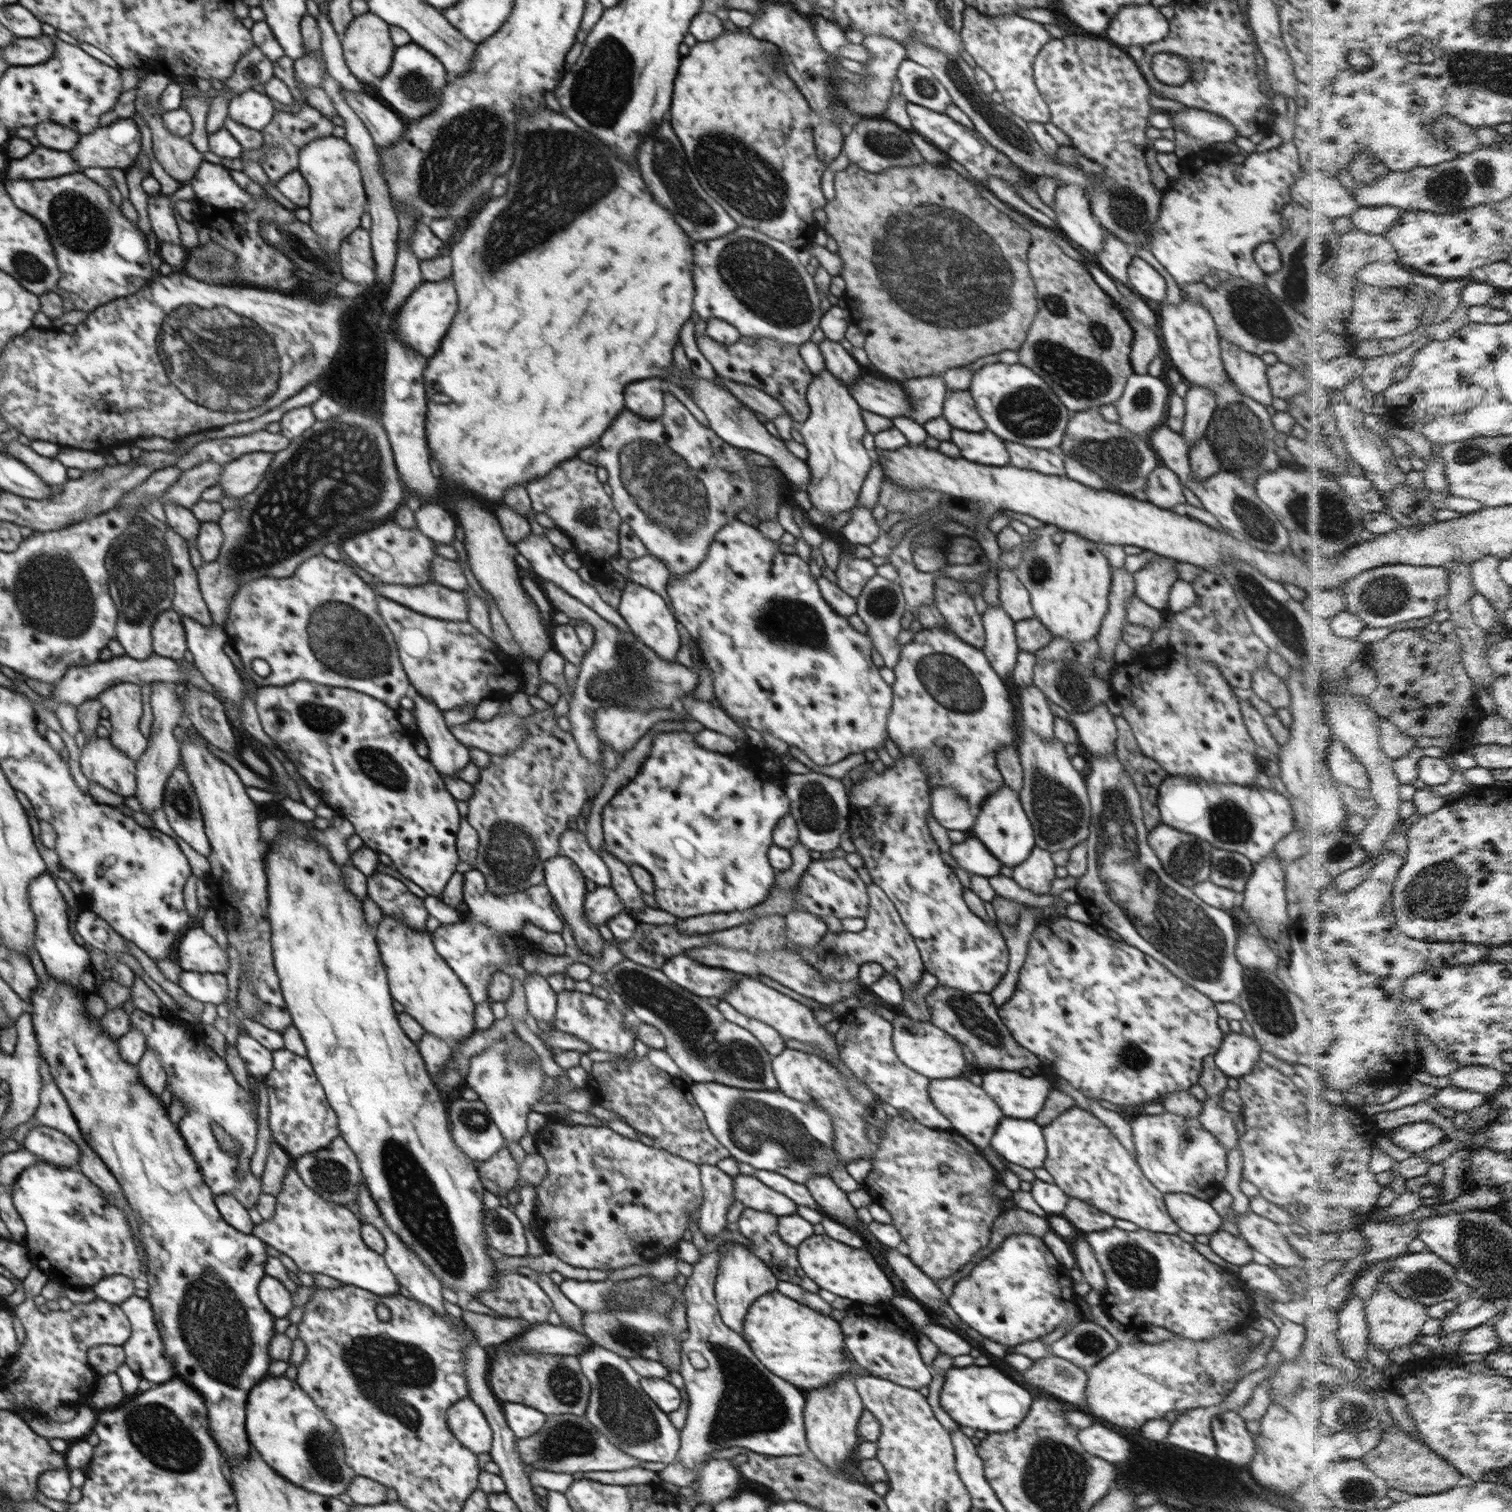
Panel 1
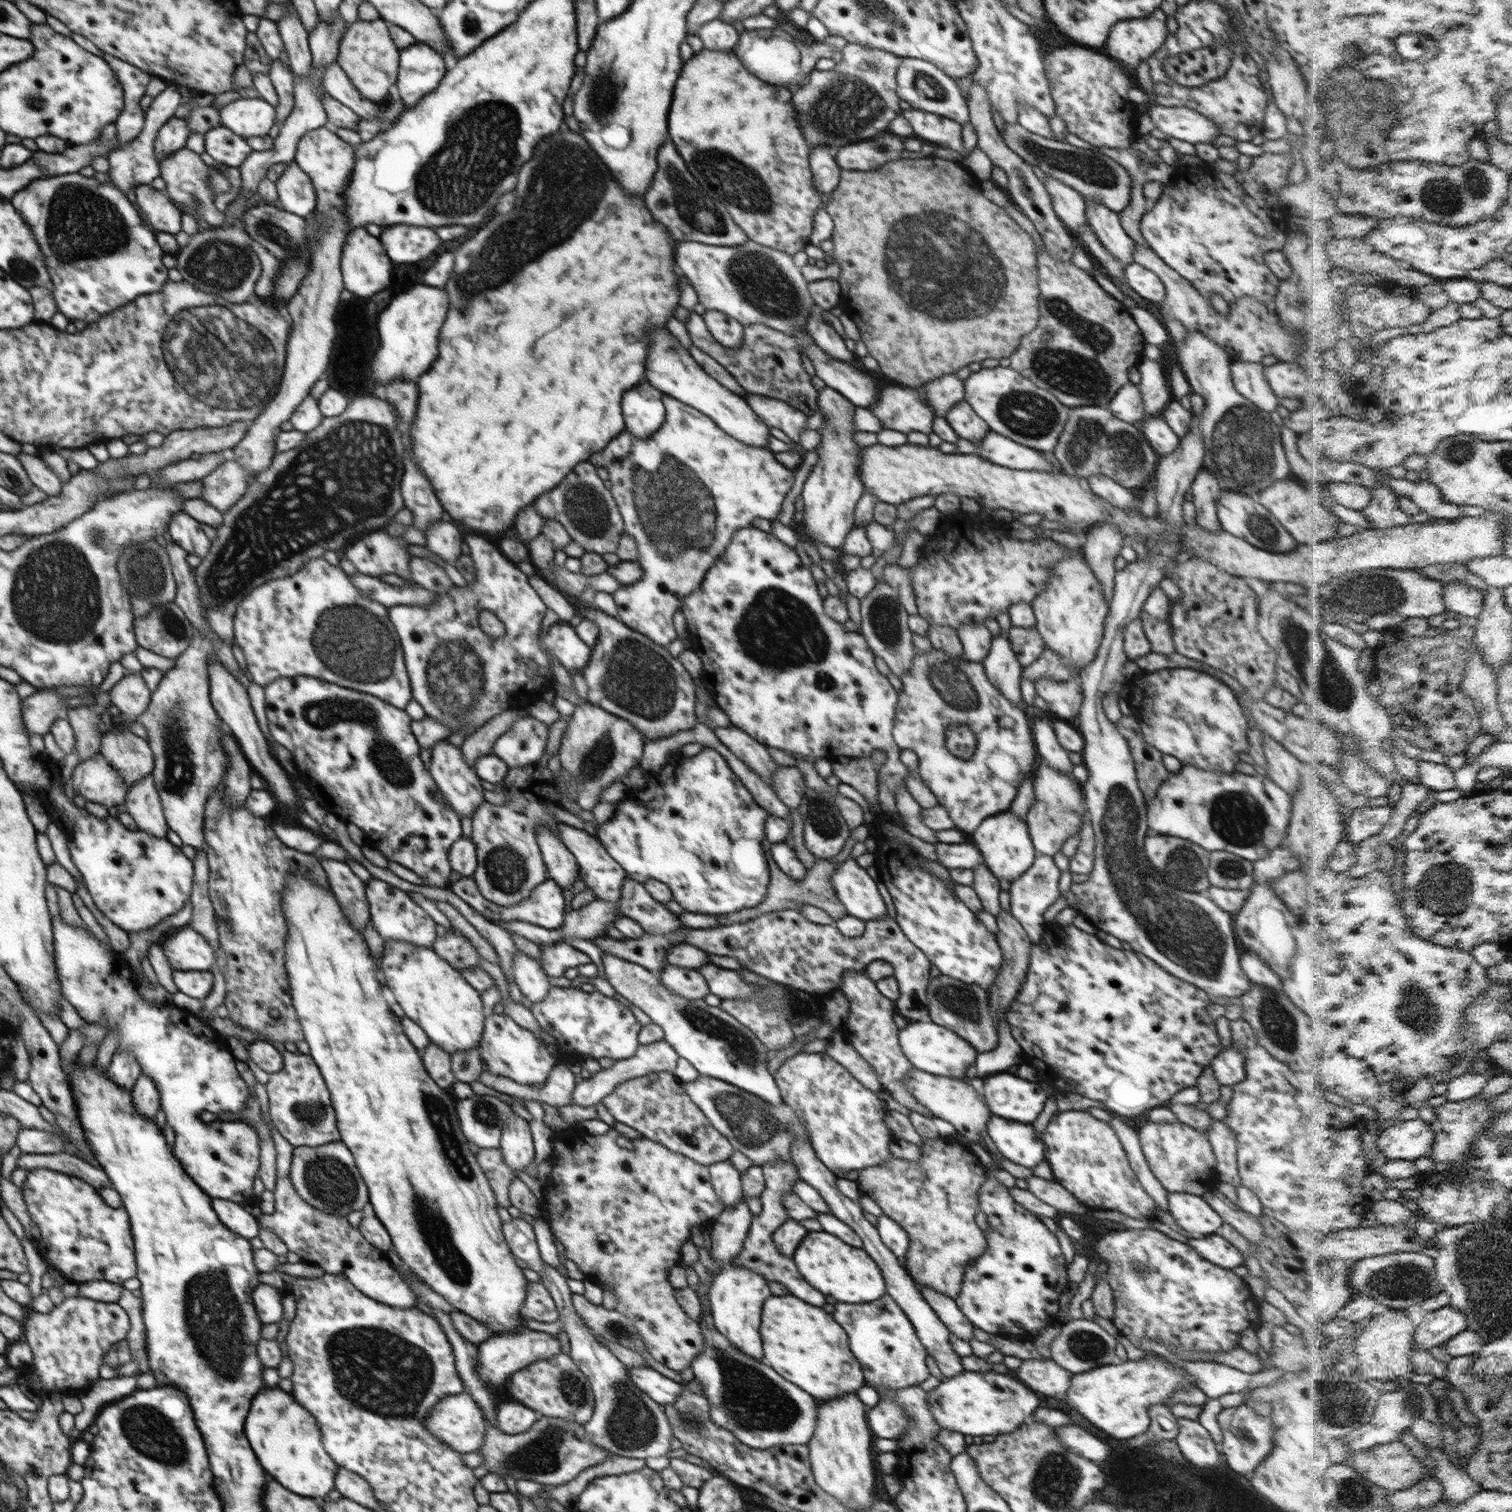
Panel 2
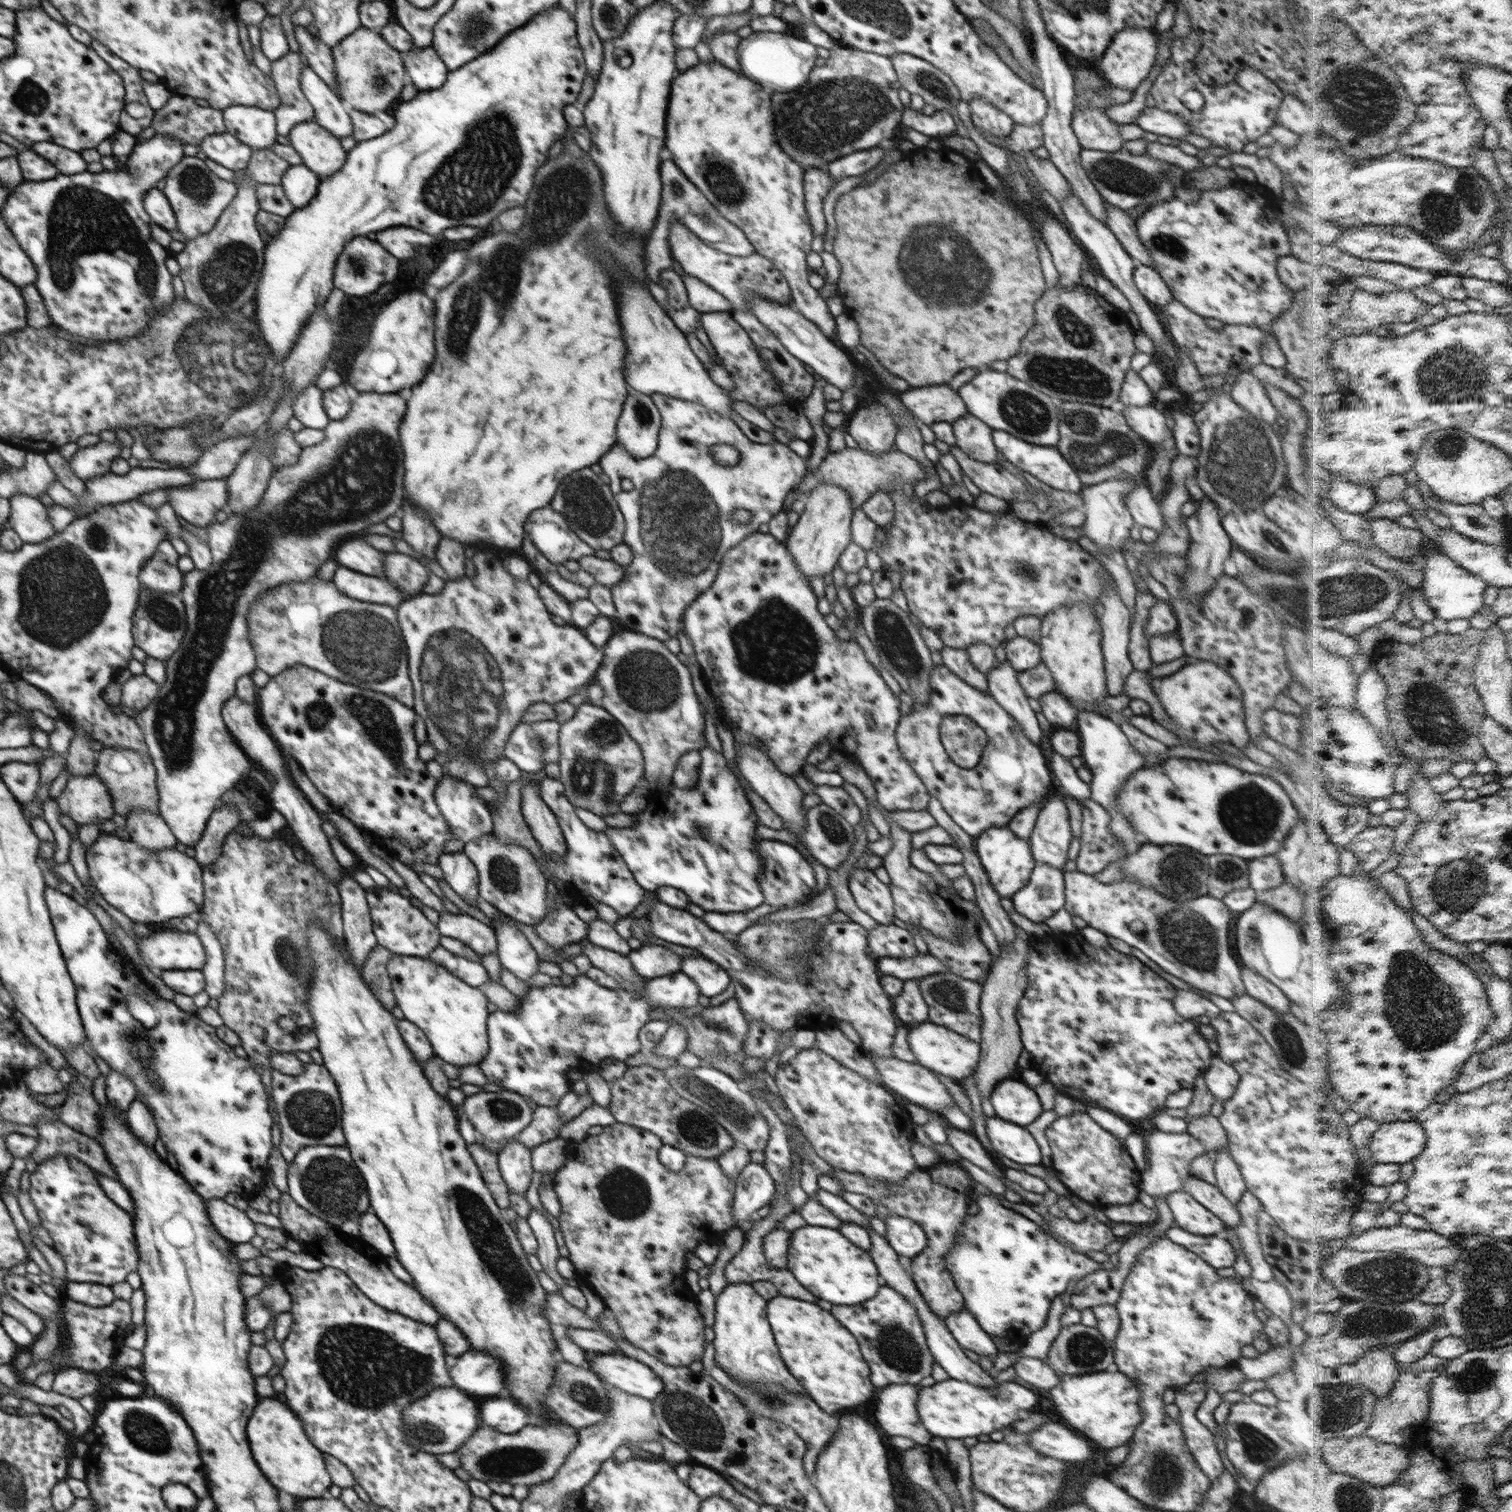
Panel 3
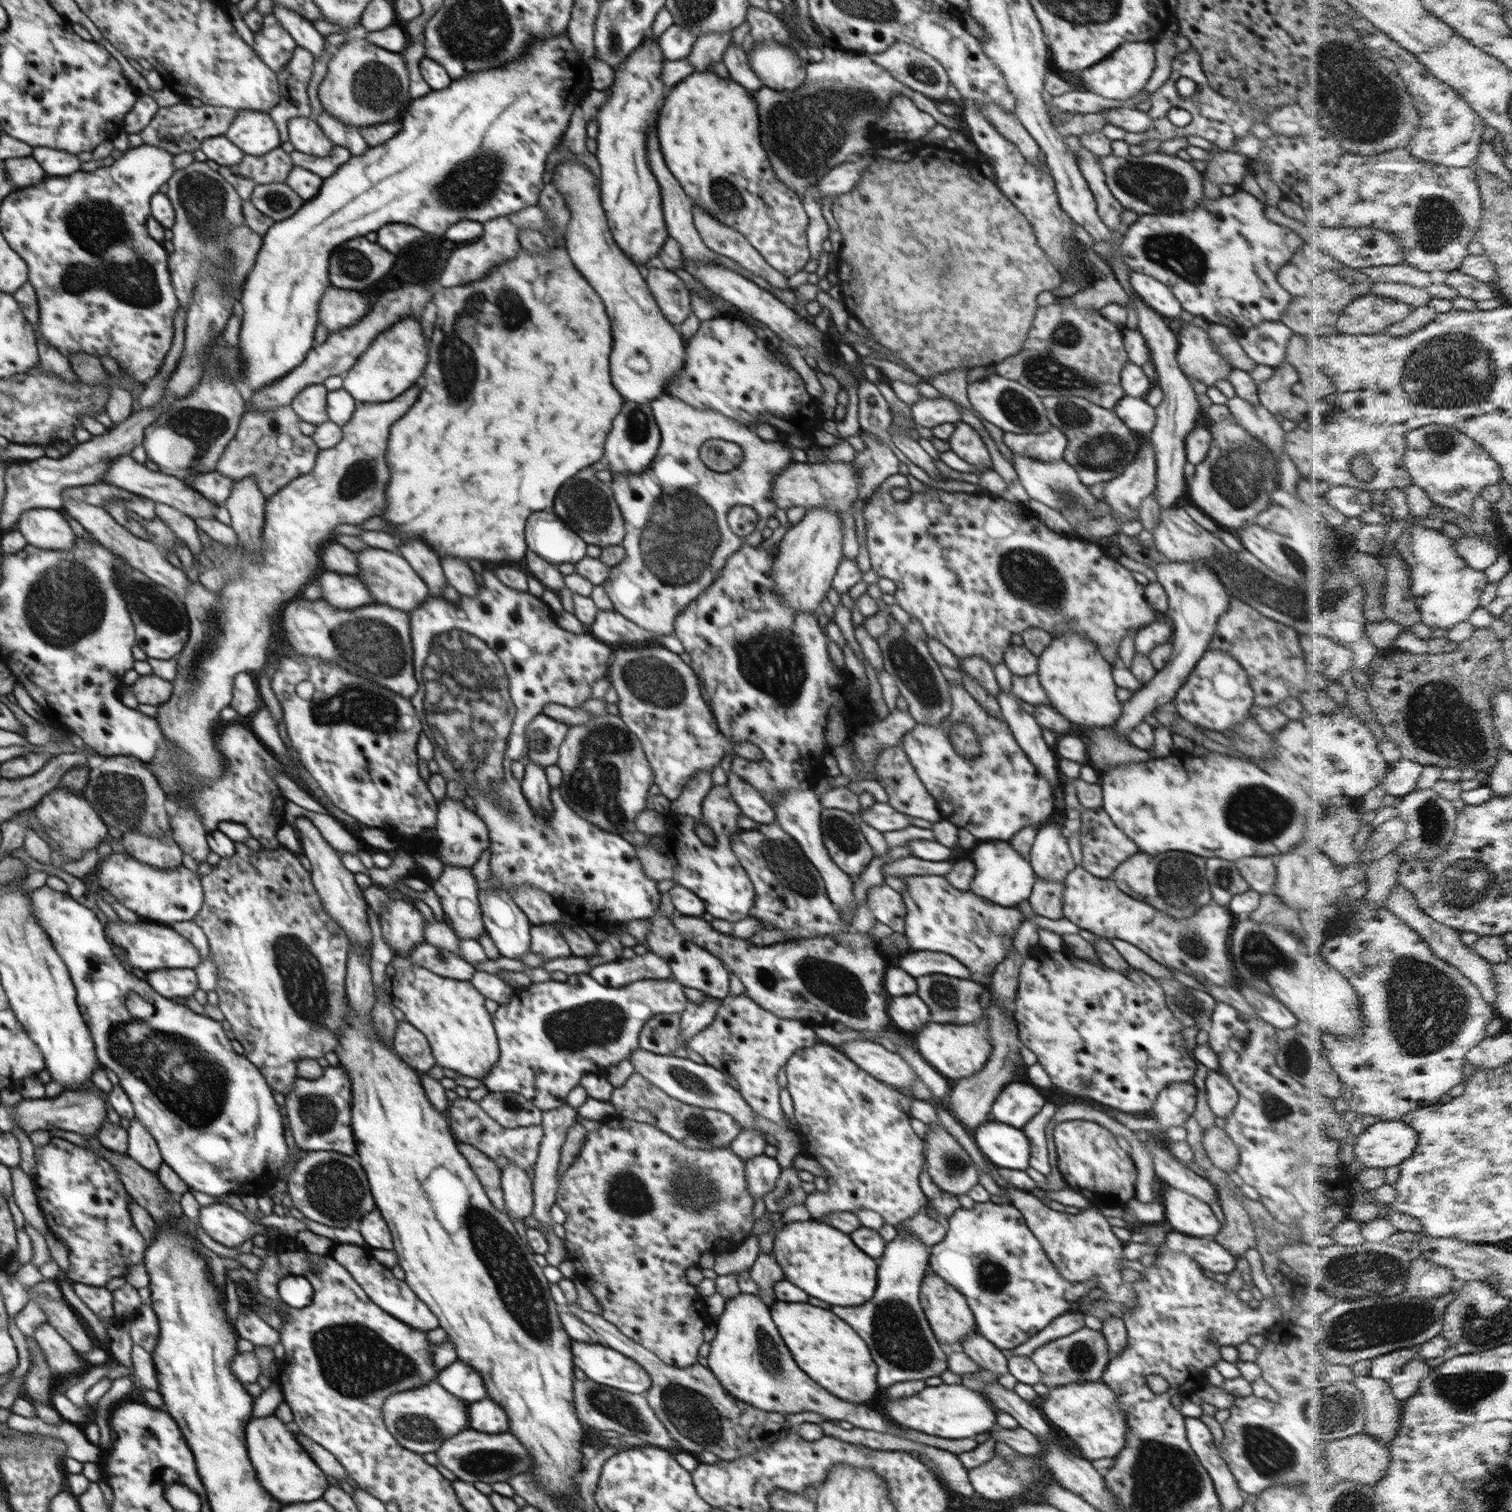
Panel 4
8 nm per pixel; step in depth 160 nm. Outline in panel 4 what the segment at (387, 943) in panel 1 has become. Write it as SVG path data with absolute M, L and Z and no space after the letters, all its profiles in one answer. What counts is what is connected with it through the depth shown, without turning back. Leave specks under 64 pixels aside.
M402 955L394 956L386 967L384 989L391 997L391 1004L405 1014L404 1018L428 1039L435 1064L450 1068L470 1078L482 1080L500 1058L498 1037L492 1024L492 1015L484 1007L485 996L470 981L454 980L430 972L427 968L414 965Z

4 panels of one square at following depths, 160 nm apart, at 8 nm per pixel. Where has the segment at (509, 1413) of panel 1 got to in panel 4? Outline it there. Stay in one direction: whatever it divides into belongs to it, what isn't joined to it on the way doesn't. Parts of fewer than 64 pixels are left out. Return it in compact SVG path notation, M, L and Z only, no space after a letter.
M490 1398L469 1404L469 1429L485 1434L509 1432L508 1415Z

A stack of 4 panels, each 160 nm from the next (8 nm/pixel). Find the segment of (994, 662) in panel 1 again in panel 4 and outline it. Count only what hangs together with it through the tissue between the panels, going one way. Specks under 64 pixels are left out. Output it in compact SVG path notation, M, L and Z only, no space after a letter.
M1000 690L997 701L999 702L1003 718L1013 732L1016 742L1027 754L1028 760L1037 768L1040 774L1051 784L1058 784L1058 765L1052 749L1043 739L1043 729L1030 715L1020 707L1018 699L1010 692Z

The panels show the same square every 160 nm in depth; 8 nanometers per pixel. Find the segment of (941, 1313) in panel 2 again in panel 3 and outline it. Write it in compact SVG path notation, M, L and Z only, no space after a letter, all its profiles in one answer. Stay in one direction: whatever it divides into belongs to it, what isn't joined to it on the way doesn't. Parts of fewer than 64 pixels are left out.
M959 1310L944 1318L947 1329L954 1335L963 1349L970 1349L979 1356L989 1356L995 1360L998 1350L989 1334L978 1324L974 1316L966 1310Z

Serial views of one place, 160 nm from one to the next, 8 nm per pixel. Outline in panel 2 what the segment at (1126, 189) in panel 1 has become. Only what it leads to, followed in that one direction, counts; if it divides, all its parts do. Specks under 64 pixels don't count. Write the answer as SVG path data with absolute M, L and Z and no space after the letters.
M1078 46L1048 49L1043 53L1042 64L1055 102L1055 114L1062 117L1068 133L1098 148L1124 149L1136 143L1140 114L1137 105L1128 99L1128 89L1139 87L1135 73L1128 72L1104 52L1098 54Z

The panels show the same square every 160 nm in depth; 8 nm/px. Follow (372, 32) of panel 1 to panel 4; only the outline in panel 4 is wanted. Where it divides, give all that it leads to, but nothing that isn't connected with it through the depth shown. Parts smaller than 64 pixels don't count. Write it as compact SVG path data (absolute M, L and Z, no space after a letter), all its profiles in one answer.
M367 38L346 41L330 60L322 82L318 85L318 98L328 114L335 116L345 125L356 126L359 129L373 124L398 121L402 112L414 99L409 91L409 72L401 53L384 50Z

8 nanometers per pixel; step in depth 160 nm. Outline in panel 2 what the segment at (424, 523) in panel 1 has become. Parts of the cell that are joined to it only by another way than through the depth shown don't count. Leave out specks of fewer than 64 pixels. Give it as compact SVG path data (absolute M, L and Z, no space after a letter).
M440 520L425 530L426 547L440 559L456 561L462 551L462 534L450 520Z

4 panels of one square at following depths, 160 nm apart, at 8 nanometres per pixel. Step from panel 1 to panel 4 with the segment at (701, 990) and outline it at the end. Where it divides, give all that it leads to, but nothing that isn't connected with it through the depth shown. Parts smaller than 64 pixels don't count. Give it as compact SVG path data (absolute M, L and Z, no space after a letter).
M589 973L571 974L566 981L549 981L542 984L532 983L520 994L518 1008L522 1008L524 1018L528 1018L528 1006L532 1015L532 1026L510 1026L504 1022L506 1008L499 1005L492 1015L492 1024L500 1040L500 1058L482 1078L482 1083L492 1092L515 1092L531 1100L541 1111L554 1109L566 1104L568 1093L580 1084L581 1078L595 1073L599 1068L617 1065L639 1048L639 1035L644 1024L654 1014L681 1013L688 1004L684 986L673 978L644 979L631 982L626 986L602 986Z

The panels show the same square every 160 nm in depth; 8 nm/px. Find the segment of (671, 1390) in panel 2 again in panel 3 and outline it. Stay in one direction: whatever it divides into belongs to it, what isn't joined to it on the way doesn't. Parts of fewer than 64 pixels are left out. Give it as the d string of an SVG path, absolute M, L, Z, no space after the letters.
M597 1353L591 1360L602 1381L626 1394L653 1402L665 1390L652 1368L627 1355Z

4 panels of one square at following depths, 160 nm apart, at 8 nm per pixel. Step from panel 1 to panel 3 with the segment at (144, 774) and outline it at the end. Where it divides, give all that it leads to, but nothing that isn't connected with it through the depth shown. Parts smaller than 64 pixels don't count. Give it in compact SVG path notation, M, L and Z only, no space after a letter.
M137 808L127 815L126 830L130 839L146 850L173 848L177 838L160 814Z

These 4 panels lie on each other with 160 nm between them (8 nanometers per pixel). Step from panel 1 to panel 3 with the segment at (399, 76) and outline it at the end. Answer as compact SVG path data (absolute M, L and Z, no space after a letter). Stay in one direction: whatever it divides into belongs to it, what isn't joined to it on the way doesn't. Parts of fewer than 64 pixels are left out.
M432 46L410 50L402 59L407 77L419 92L439 89L446 82L449 70Z

